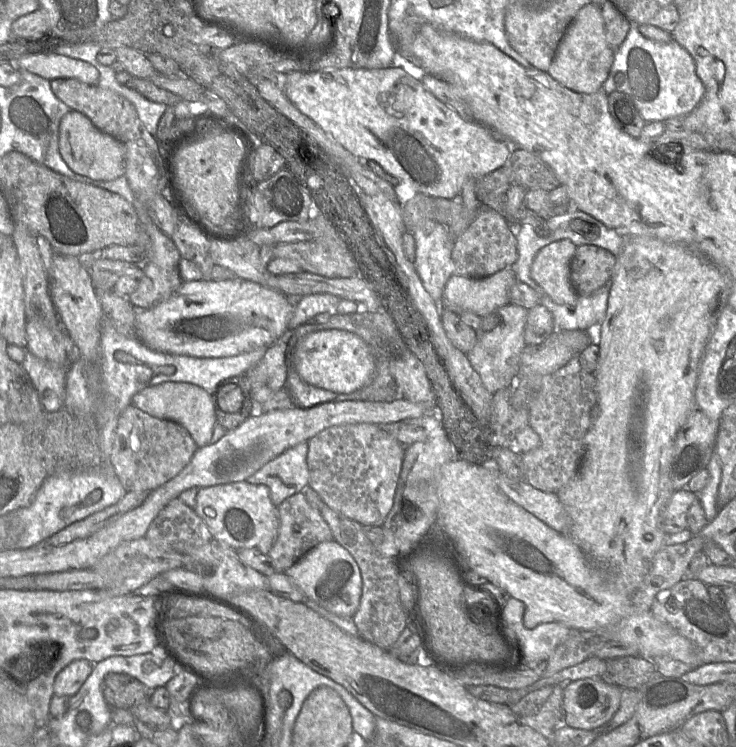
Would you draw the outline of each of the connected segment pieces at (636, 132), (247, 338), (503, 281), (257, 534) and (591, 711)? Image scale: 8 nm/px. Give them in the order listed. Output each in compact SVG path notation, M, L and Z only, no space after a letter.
M618 91L609 94L608 110L622 132L634 138L640 136L646 122L629 96Z
M234 277L229 280L203 279L199 281L182 282L180 287L172 293L167 299L157 303L148 309L136 309L135 327L138 338L149 348L164 353L188 355L199 358L211 357L230 357L246 353L260 347L269 347L277 341L287 330L288 323L292 317L295 304L290 301L288 296L276 290L264 287L258 283Z
M511 267L482 278L453 274L443 289L442 301L444 303L444 309L447 305L457 306L463 310L471 311L482 318L510 303L509 290L515 281L516 277Z
M245 480L201 487L194 510L204 519L213 538L235 550L251 548L267 555L276 541L279 529L278 509L273 504L266 485L252 484Z
M600 677L566 683L562 698L565 724L583 730L602 729L619 709L622 690Z

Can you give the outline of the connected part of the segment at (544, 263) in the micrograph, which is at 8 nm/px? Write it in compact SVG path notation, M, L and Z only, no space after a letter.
M568 239L553 242L536 254L531 277L557 304L574 306L579 295L570 280L570 265L576 246Z

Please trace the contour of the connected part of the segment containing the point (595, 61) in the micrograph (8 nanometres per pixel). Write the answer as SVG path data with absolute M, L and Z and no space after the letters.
M590 3L577 12L567 27L548 73L555 81L572 91L592 94L603 88L614 61L614 53L606 39L601 6Z

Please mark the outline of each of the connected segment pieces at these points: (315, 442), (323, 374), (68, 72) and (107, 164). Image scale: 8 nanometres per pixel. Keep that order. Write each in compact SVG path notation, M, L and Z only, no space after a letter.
M370 423L332 426L308 440L309 485L332 510L362 526L382 527L384 524L393 505L404 459L405 447L383 426Z
M321 330L309 333L287 348L287 356L306 383L336 394L349 394L364 387L374 376L372 348L359 336L344 330Z
M54 52L23 55L8 61L15 69L25 69L49 81L74 78L88 85L98 85L99 71L93 65Z
M71 110L59 124L59 151L69 168L94 180L111 181L125 175L125 147L100 131L83 113Z

